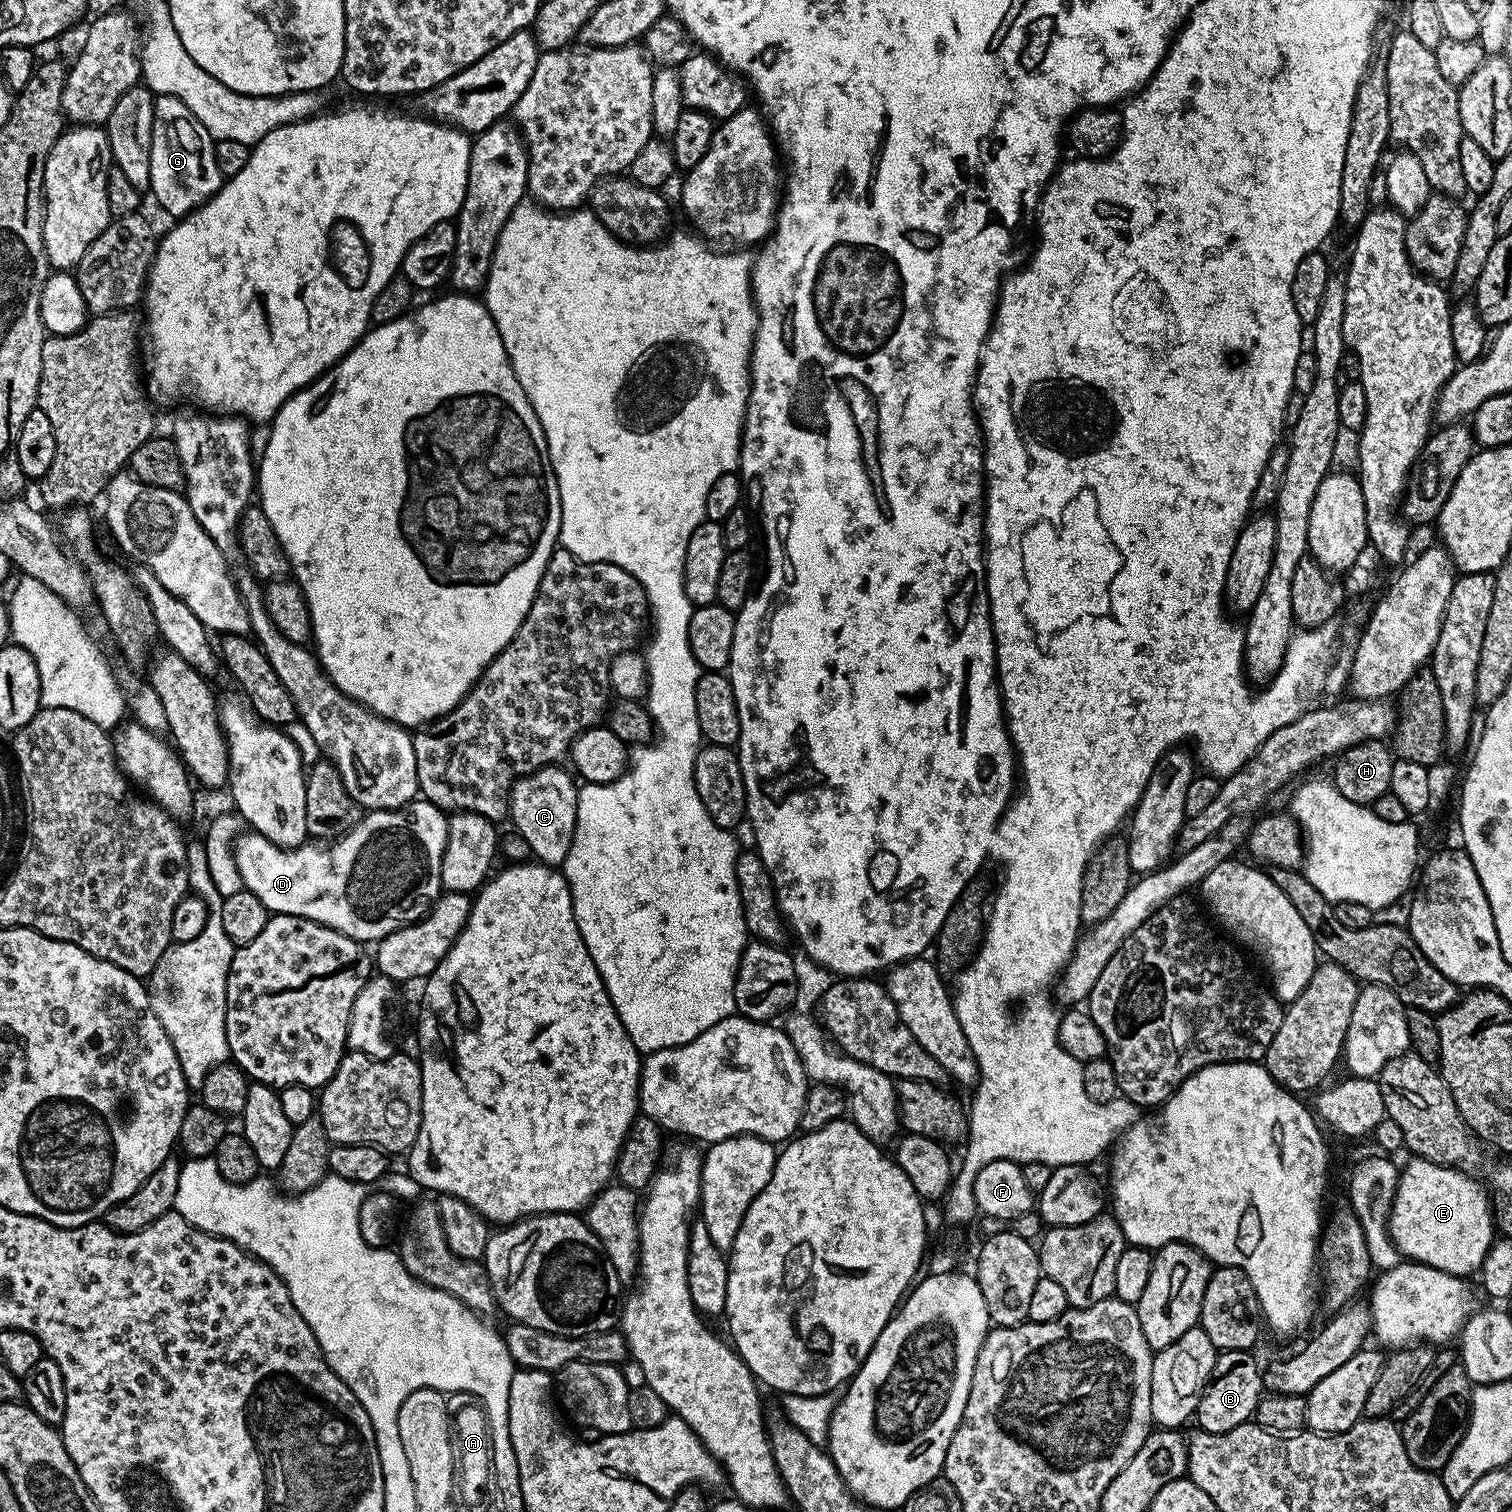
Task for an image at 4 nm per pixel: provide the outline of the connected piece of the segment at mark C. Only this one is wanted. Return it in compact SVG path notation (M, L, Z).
M549 766L529 776L521 776L510 793L510 821L516 827L513 829L528 844L529 853L539 863L549 866L563 865L566 854L570 854L578 814L577 781L571 771L563 772L562 769Z

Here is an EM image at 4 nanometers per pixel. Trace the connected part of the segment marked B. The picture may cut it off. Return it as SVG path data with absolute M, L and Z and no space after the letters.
M1251 1351L1220 1352L1214 1362L1212 1376L1200 1393L1200 1401L1194 1413L1199 1431L1222 1434L1234 1430L1234 1426L1249 1423L1255 1417L1256 1407L1265 1391L1262 1364L1252 1357Z

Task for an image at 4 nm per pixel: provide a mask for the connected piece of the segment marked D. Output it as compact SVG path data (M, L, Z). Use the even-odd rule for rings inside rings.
M417 798L403 808L369 811L361 815L360 821L331 847L320 842L305 842L298 848L280 848L260 832L244 830L236 837L232 854L243 887L254 893L269 913L301 916L355 940L379 942L394 930L416 923L428 913L436 897L441 895L440 871L447 837L448 816L445 809Z

